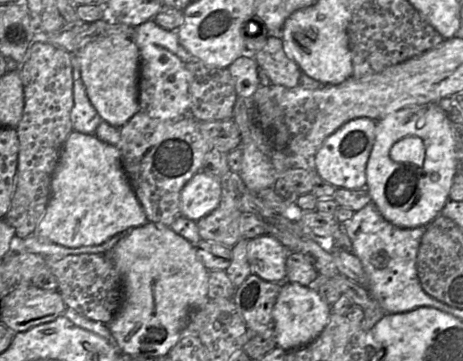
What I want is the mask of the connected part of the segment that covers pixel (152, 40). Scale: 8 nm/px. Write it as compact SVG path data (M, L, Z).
M153 19L135 27L133 38L139 48L146 45L158 45L177 55L185 64L198 60L180 43L177 31L160 27Z

